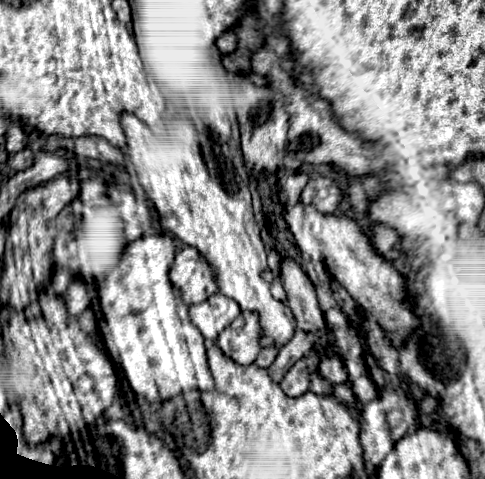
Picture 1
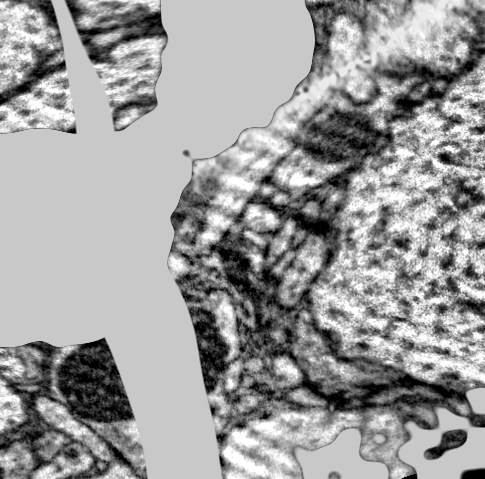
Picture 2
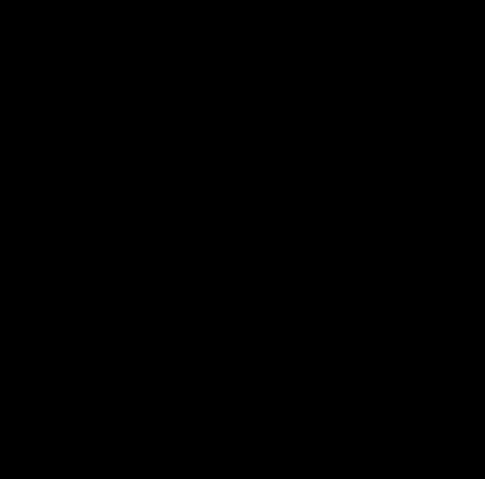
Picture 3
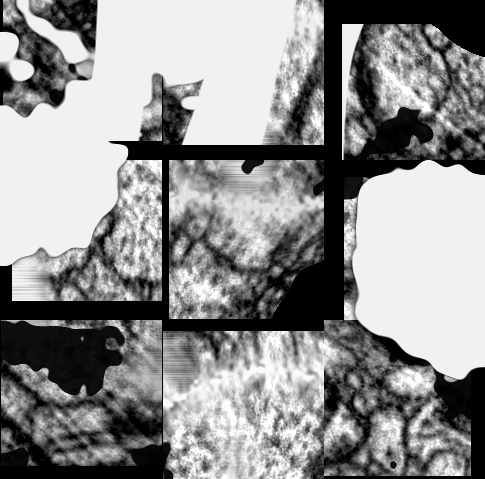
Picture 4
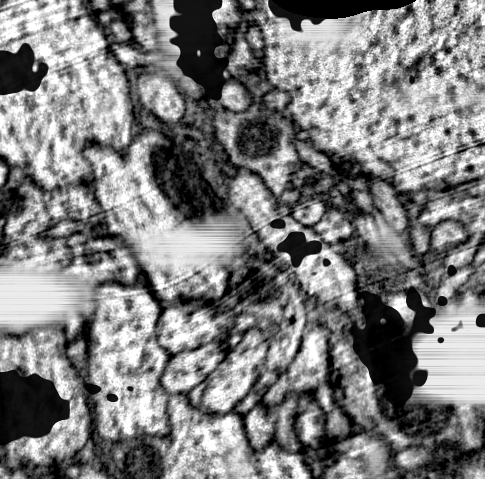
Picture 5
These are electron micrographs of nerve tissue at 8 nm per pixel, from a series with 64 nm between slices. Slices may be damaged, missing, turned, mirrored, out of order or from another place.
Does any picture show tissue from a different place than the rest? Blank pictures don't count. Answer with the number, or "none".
none

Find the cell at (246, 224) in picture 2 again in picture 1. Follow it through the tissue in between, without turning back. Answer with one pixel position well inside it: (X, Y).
(295, 183)

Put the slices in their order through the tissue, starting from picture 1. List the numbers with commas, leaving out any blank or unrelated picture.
1, 5, 4, 2

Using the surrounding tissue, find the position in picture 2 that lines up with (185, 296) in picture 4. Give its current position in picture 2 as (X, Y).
(1, 46)

